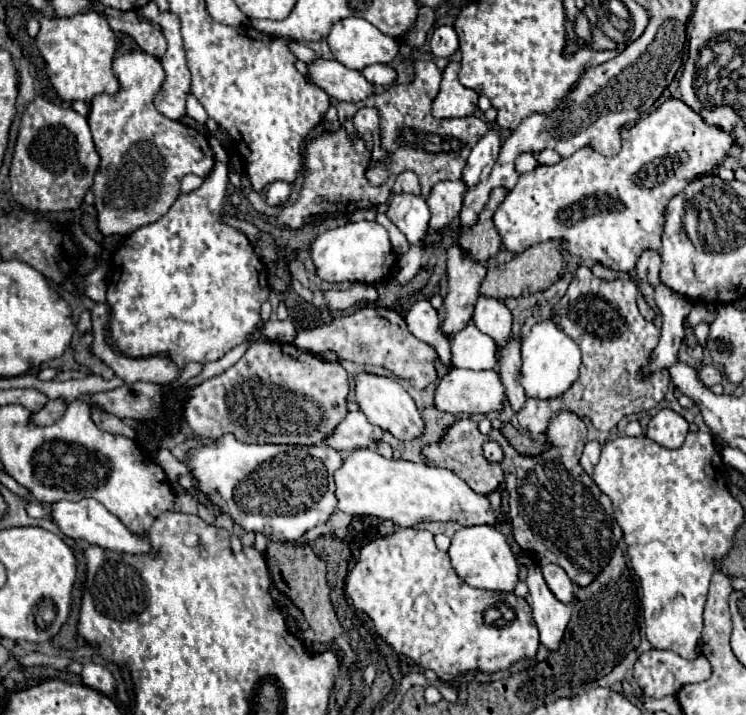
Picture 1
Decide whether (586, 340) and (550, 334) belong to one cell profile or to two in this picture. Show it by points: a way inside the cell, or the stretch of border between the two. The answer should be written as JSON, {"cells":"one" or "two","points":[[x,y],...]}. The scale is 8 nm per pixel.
{"cells":"two","points":[[528,399],[538,398],[546,400],[558,398],[571,388],[580,374],[582,354],[579,346],[565,332],[559,330],[551,319]]}

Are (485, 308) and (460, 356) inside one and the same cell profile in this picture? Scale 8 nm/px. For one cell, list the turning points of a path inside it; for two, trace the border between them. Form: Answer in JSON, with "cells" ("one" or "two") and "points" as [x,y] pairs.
{"cells":"two","points":[[473,320],[475,326],[483,334],[487,334],[487,336],[490,336],[495,341],[498,351]]}

